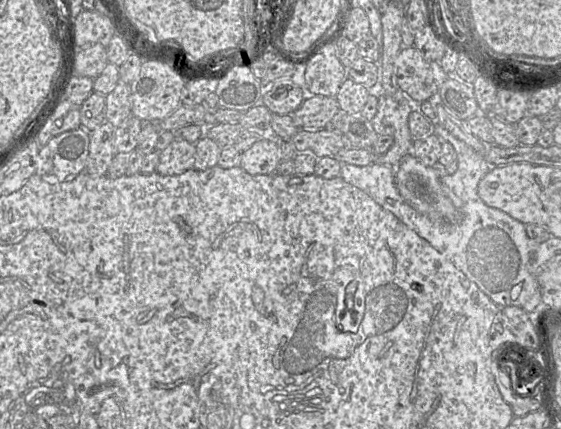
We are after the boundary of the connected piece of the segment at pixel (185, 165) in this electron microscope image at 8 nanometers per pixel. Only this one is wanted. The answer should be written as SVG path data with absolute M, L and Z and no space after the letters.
M174 139L159 154L156 172L164 176L179 175L192 169L195 158L195 144L183 139Z

